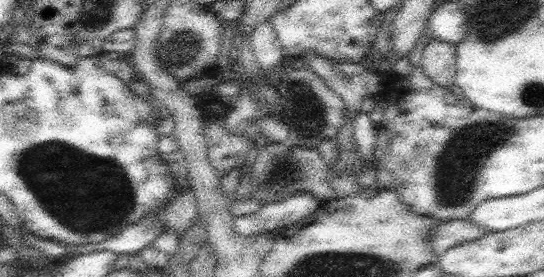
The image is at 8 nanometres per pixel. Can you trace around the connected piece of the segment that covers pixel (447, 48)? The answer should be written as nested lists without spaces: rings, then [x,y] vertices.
[[[431,39],[424,47],[424,73],[441,87],[455,85],[457,60],[457,46],[453,43]]]

